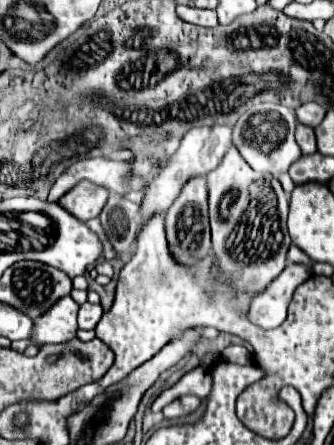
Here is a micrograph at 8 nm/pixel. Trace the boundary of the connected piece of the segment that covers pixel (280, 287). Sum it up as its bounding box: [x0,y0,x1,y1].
[250,263,312,329]

